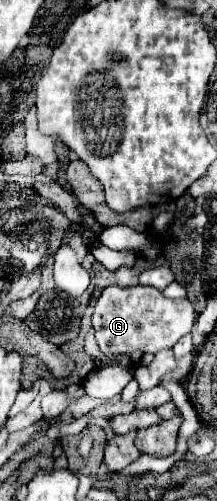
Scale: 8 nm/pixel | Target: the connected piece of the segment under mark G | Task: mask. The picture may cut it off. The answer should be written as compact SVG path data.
M106 287L94 307L92 323L100 351L106 355L130 355L130 353L158 353L172 349L184 335L192 331L196 321L194 305L188 299L166 299L162 291L154 287Z

